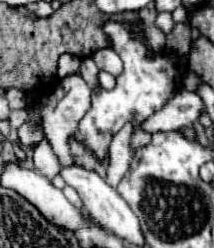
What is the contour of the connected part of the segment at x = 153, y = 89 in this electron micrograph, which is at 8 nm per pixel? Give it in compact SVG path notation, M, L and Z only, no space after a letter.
M106 22L104 32L112 40L112 48L118 52L118 56L124 62L124 72L116 78L114 90L100 90L98 96L92 98L92 108L86 112L86 116L80 122L80 134L86 142L86 146L102 160L108 162L108 144L112 136L126 124L134 122L134 138L132 144L142 146L150 142L150 134L138 130L138 124L152 116L156 110L160 110L166 100L174 94L176 88L176 68L172 66L172 58L168 54L156 54L148 56L144 38L140 34L130 32L128 24L118 22Z

